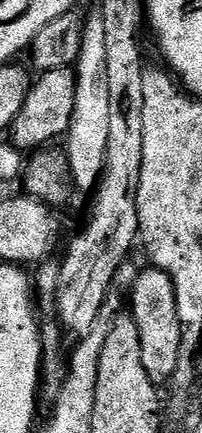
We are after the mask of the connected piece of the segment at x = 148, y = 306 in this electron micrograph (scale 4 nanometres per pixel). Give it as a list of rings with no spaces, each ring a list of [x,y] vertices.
[[[145,267],[137,274],[137,282],[131,290],[131,314],[139,329],[139,342],[142,348],[143,366],[147,375],[157,387],[177,372],[181,358],[181,324],[175,307],[175,287],[171,279],[161,269]]]

